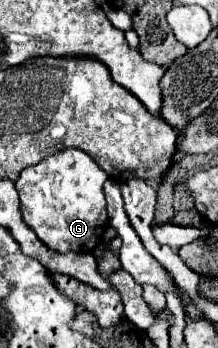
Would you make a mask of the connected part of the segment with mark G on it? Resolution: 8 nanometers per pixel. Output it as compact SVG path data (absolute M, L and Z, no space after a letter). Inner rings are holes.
M64 148L20 174L16 190L20 194L22 218L48 248L60 254L92 252L100 244L108 226L102 190L106 180L106 172L86 152Z

